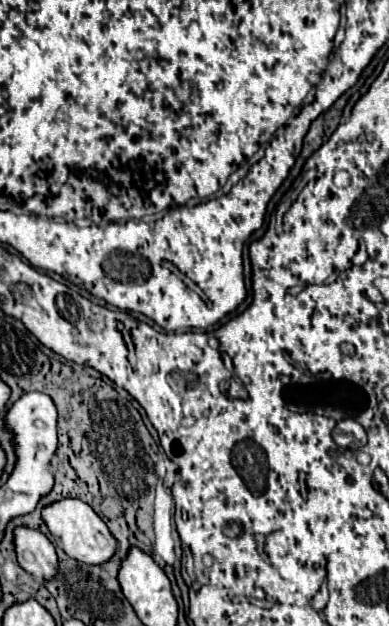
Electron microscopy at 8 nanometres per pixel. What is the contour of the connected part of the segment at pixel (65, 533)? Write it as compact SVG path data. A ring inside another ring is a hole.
M66 497L60 501L54 501L42 509L42 519L48 525L50 533L56 537L56 545L64 549L64 553L76 561L98 565L106 563L110 555L116 551L116 541L112 539L106 523L94 513L94 509L88 503L82 503L80 499Z

